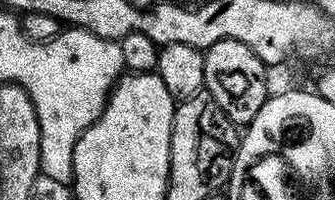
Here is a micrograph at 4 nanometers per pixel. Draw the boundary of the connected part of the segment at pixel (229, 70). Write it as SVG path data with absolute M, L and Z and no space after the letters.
M227 39L218 41L210 45L204 51L204 64L206 73L204 74L204 91L230 117L230 121L235 123L237 128L243 129L248 126L254 117L258 117L258 109L262 109L264 102L270 98L268 91L268 75L266 64L262 62L250 49L250 45L242 45L242 41Z

